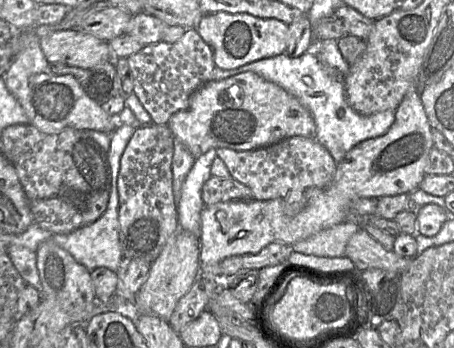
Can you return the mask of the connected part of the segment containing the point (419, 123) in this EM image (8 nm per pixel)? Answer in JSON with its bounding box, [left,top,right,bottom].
[200,80,434,265]

